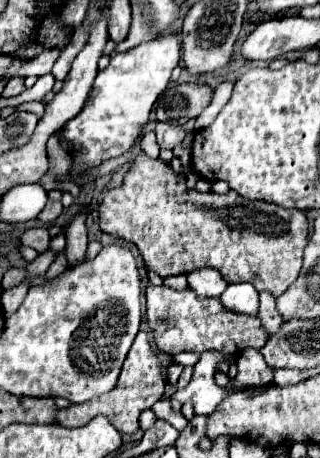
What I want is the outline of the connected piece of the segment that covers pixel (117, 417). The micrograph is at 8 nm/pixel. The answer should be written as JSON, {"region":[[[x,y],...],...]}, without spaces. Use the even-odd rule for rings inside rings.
{"region":[[[138,332],[118,378],[118,384],[104,396],[92,398],[88,402],[82,404],[74,404],[70,408],[64,408],[58,412],[58,424],[68,426],[68,428],[76,428],[76,426],[84,426],[88,424],[92,418],[96,416],[106,416],[110,420],[110,424],[122,432],[122,434],[134,434],[140,426],[138,426],[138,416],[142,410],[152,408],[164,394],[166,388],[166,380],[164,380],[164,368],[156,356],[156,352],[152,350],[148,332]]]}

